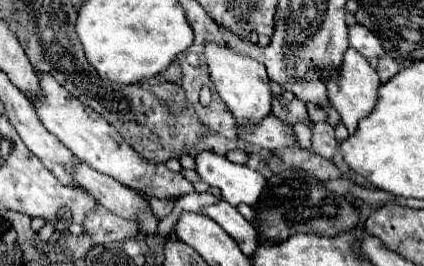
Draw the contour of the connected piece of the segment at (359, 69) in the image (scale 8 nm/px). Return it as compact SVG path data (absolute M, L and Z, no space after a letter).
M348 48L344 52L344 58L342 58L342 64L336 68L336 70L328 70L328 72L322 72L320 70L320 76L322 76L322 82L326 86L326 92L328 92L328 100L330 104L338 110L342 122L346 124L348 132L354 132L356 130L356 124L360 118L364 118L372 108L374 108L374 102L376 102L376 90L380 86L380 78L376 74L376 70L368 64L368 60L364 56L360 56L354 48Z

